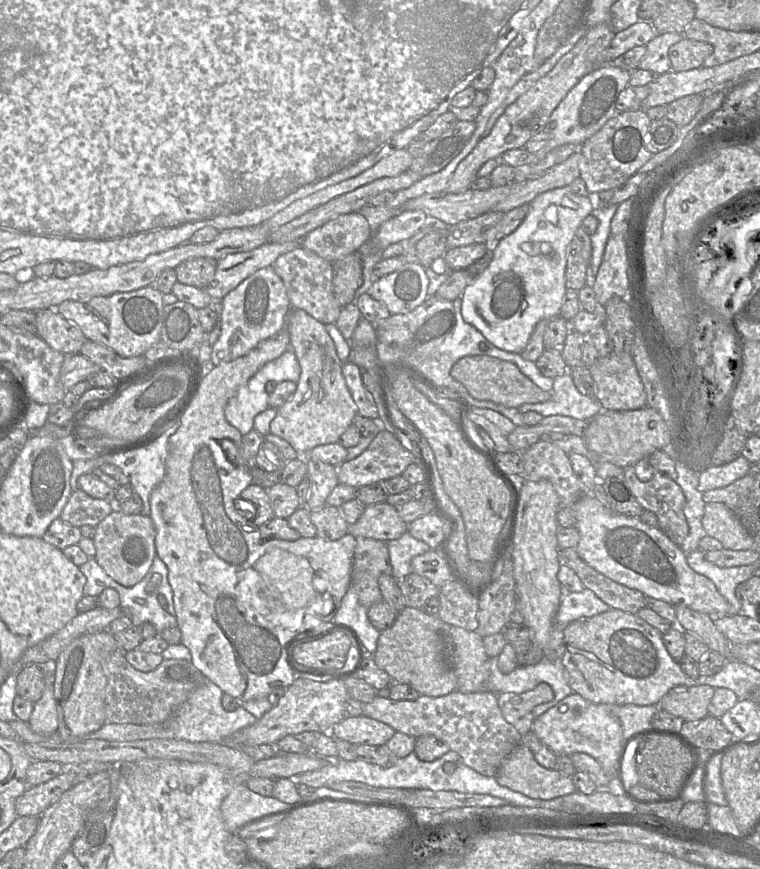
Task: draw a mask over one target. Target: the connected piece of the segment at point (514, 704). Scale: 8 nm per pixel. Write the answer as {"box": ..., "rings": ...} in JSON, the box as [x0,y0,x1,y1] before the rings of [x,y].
{"box":[497,683,553,736],"rings":[[[539,683],[534,689],[521,693],[497,694],[497,701],[502,716],[521,736],[531,731],[534,721],[533,709],[553,699],[553,690],[547,683]]]}

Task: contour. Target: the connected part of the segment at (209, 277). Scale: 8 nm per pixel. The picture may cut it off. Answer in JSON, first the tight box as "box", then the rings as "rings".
{"box":[176,258,217,289],"rings":[[[193,258],[176,268],[177,281],[199,289],[205,289],[214,279],[217,260],[213,258]]]}

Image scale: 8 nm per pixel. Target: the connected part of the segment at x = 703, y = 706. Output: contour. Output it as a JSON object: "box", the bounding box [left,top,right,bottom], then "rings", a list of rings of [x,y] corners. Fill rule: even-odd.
{"box":[658,683,714,721],"rings":[[[699,683],[678,685],[663,696],[658,707],[674,715],[679,721],[696,721],[708,715],[708,705],[714,689]]]}

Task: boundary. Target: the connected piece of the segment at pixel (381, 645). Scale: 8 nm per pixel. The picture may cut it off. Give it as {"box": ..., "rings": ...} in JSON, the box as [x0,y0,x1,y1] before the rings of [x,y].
{"box":[373,606,457,695],"rings":[[[405,606],[393,624],[380,631],[373,659],[388,673],[392,682],[406,683],[420,695],[447,695],[457,689],[457,677],[445,658],[442,623],[437,615],[428,615],[420,608]]]}

